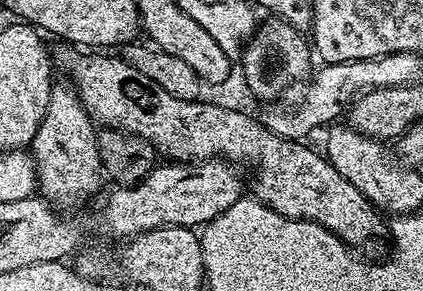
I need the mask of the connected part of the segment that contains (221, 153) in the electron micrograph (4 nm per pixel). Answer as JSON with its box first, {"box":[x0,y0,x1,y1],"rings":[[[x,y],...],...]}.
{"box":[50,42,386,254],"rings":[[[67,42],[57,43],[57,48],[51,49],[50,55],[52,57],[52,63],[57,73],[63,74],[70,81],[73,88],[76,89],[80,104],[87,110],[88,116],[97,124],[106,128],[116,128],[119,132],[129,132],[130,134],[147,140],[152,145],[153,149],[157,153],[160,152],[161,157],[167,158],[172,162],[199,162],[201,160],[214,160],[217,158],[223,158],[233,165],[241,166],[240,164],[260,164],[260,177],[256,180],[256,192],[254,192],[255,199],[267,204],[270,210],[274,210],[278,214],[282,214],[286,218],[294,218],[295,220],[315,220],[317,224],[321,224],[326,230],[330,230],[335,234],[343,244],[347,244],[349,248],[355,250],[360,254],[372,254],[376,247],[380,244],[380,239],[385,239],[386,236],[386,220],[382,215],[382,212],[368,201],[367,198],[359,192],[358,187],[352,186],[350,182],[346,180],[334,168],[327,156],[319,152],[316,153],[314,149],[307,148],[309,145],[304,142],[297,142],[294,140],[282,140],[280,137],[275,136],[269,128],[265,128],[260,123],[259,119],[255,115],[247,116],[244,112],[235,112],[232,108],[223,108],[220,104],[204,104],[203,99],[198,100],[183,100],[178,98],[174,94],[170,94],[170,90],[166,90],[162,86],[158,86],[158,82],[154,82],[150,78],[146,78],[146,74],[142,74],[142,70],[134,70],[134,66],[127,64],[125,60],[121,60],[119,55],[116,54],[89,54],[87,51],[81,50],[79,47],[73,46]]]}

